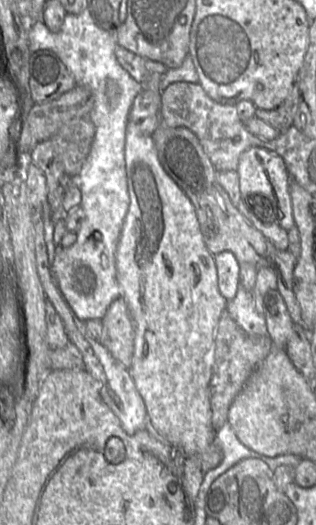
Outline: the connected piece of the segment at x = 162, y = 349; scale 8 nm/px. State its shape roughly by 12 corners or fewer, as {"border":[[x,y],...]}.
{"border":[[129,121],[116,278],[153,427],[223,458],[227,300],[192,202]]}

